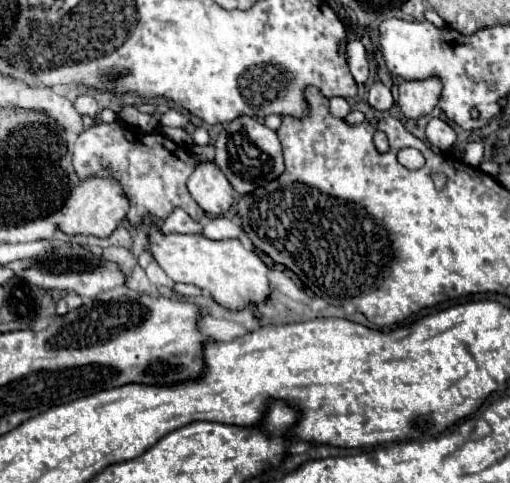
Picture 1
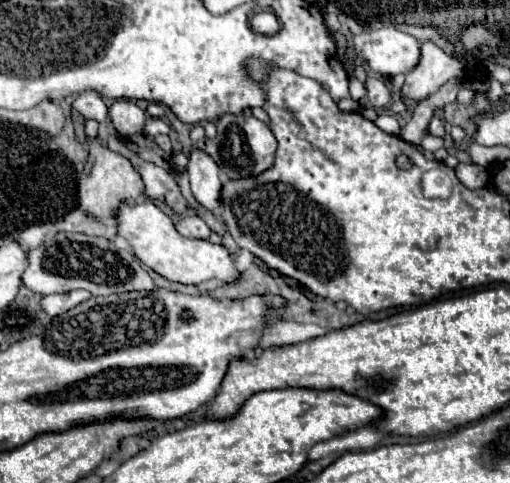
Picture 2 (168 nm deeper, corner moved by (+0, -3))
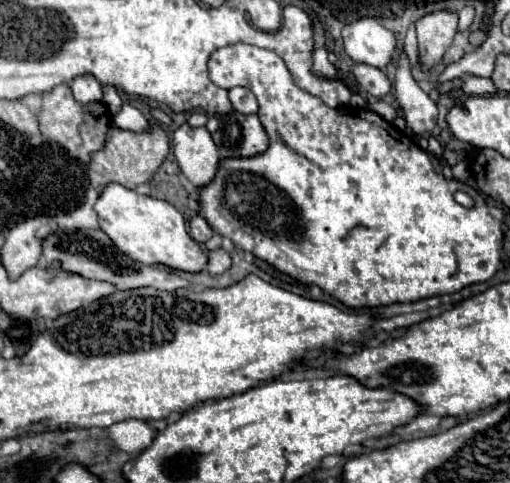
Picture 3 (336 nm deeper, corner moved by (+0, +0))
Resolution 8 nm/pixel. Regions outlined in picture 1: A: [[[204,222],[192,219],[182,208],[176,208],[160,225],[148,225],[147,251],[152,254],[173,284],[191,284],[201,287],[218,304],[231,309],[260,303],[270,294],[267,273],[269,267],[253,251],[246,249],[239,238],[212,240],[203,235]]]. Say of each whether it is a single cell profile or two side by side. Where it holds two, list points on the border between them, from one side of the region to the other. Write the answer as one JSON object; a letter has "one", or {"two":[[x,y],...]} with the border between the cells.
{"A":{"two":[[159,229],[164,233],[202,234]]}}

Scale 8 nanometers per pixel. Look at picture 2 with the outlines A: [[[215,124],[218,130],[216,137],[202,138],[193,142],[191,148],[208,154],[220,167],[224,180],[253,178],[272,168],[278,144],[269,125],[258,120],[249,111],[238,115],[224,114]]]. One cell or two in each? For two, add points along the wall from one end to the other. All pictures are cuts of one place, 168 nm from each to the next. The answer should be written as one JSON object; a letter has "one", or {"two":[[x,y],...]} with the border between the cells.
{"A":"one"}

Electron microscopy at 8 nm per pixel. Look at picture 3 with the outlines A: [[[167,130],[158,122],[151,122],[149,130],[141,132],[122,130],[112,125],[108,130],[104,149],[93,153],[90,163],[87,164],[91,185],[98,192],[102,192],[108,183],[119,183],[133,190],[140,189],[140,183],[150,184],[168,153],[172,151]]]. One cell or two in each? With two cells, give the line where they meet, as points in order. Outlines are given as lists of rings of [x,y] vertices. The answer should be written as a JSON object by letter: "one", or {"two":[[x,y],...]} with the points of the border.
{"A":"one"}

